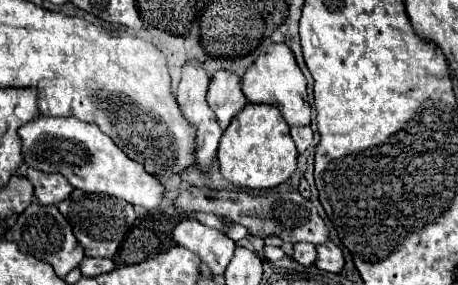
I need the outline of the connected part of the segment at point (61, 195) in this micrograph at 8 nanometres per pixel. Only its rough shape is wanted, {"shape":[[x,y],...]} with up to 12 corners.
{"shape":[[28,169],[42,205],[56,205],[74,187],[60,173]]}

